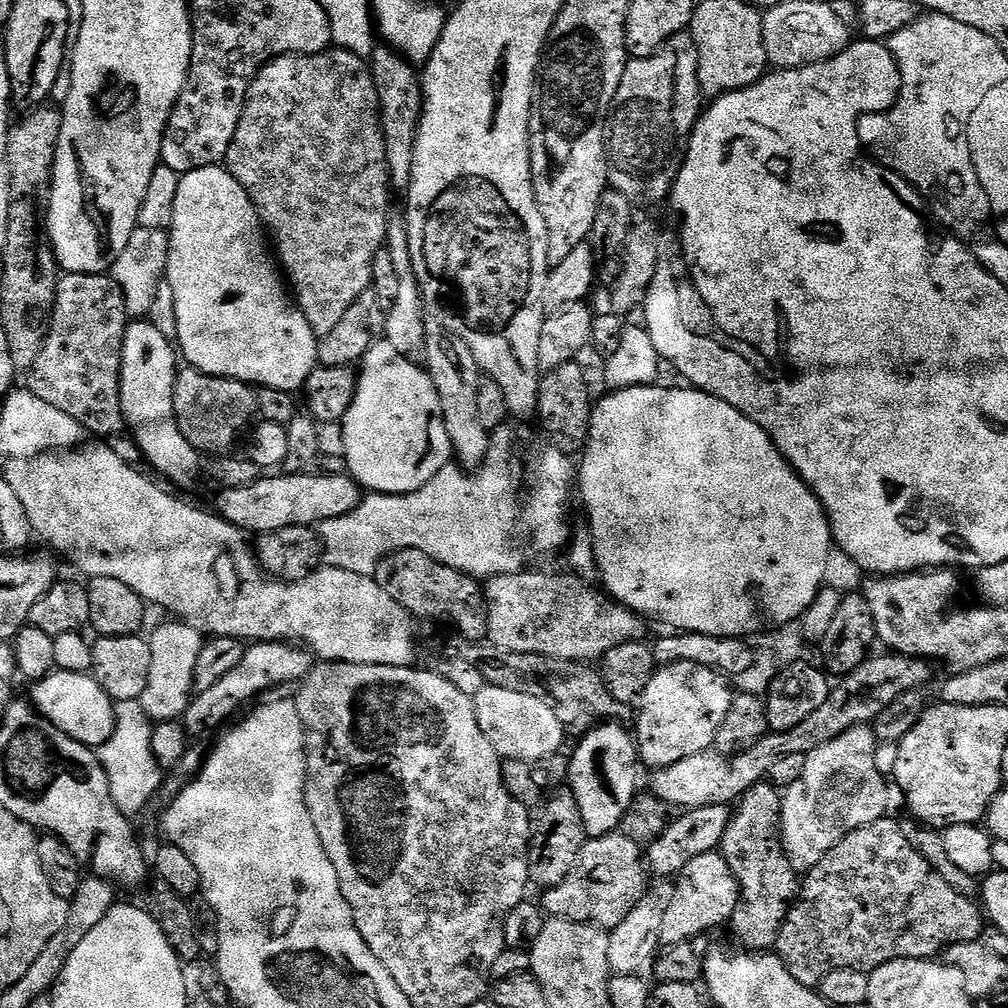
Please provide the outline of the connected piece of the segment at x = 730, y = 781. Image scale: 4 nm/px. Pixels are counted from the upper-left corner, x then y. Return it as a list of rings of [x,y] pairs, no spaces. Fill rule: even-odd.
[[[873,655],[864,660],[862,666],[858,666],[849,676],[843,677],[837,683],[840,685],[837,688],[835,685],[829,691],[826,702],[822,702],[822,706],[818,706],[818,710],[814,710],[814,714],[810,714],[806,722],[785,732],[769,731],[768,735],[754,742],[750,750],[737,752],[734,756],[727,757],[715,750],[709,750],[694,754],[690,758],[682,758],[682,762],[674,762],[674,766],[661,768],[653,775],[656,777],[652,780],[651,791],[680,810],[715,804],[731,805],[739,801],[746,794],[746,790],[761,783],[771,773],[772,764],[778,762],[778,758],[786,758],[786,754],[813,752],[851,728],[871,725],[876,716],[882,714],[882,710],[886,710],[890,702],[894,702],[894,698],[923,689],[923,684],[932,676],[933,665],[925,657],[884,655],[888,656]]]

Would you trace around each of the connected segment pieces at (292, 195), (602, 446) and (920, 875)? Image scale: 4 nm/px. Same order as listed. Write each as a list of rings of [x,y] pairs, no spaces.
[[[329,50],[313,56],[299,54],[277,56],[275,60],[270,61],[252,81],[248,91],[248,101],[244,104],[238,130],[234,134],[234,142],[230,142],[226,167],[233,178],[246,190],[246,194],[252,200],[252,205],[256,208],[256,213],[260,216],[261,225],[270,233],[274,241],[275,255],[294,289],[294,299],[303,310],[305,318],[310,322],[317,337],[322,338],[330,334],[330,330],[334,330],[334,326],[338,326],[338,322],[342,322],[346,313],[363,297],[360,295],[371,289],[372,263],[378,250],[385,247],[388,238],[390,173],[386,158],[384,126],[380,123],[380,96],[376,92],[372,70],[366,63],[365,57],[343,50]]]
[[[683,386],[684,388],[660,388],[653,390],[651,387],[643,388],[622,388],[619,390],[609,391],[609,396],[604,396],[595,401],[592,410],[592,425],[588,431],[588,443],[583,449],[582,457],[584,461],[578,464],[578,492],[584,495],[584,504],[588,507],[587,527],[591,529],[593,538],[593,552],[596,555],[596,564],[599,568],[599,579],[602,581],[603,587],[613,599],[619,601],[620,604],[627,605],[628,608],[640,613],[645,618],[653,616],[656,620],[661,620],[664,624],[669,624],[672,630],[683,634],[685,632],[693,632],[699,636],[717,636],[718,638],[734,638],[735,636],[747,637],[747,632],[764,632],[767,628],[775,628],[780,630],[785,624],[794,624],[799,621],[801,616],[806,614],[806,610],[810,606],[810,602],[814,602],[814,598],[818,598],[821,588],[825,587],[826,580],[824,575],[828,572],[828,559],[834,553],[834,541],[832,539],[832,528],[828,524],[828,514],[824,511],[824,505],[820,499],[816,497],[807,482],[793,470],[792,465],[784,459],[784,455],[776,449],[776,444],[765,432],[756,425],[748,416],[744,416],[735,408],[726,402],[722,402],[717,396],[712,396],[708,392],[701,392],[691,386]]]
[[[885,818],[846,834],[846,838],[842,838],[842,842],[838,842],[838,846],[834,846],[834,850],[830,850],[830,854],[826,854],[826,858],[822,858],[822,862],[818,862],[818,866],[811,868],[803,877],[798,895],[793,900],[792,908],[786,914],[784,925],[776,939],[775,951],[790,970],[790,974],[794,974],[794,978],[798,978],[798,982],[802,982],[807,988],[815,989],[821,978],[835,968],[853,968],[869,973],[891,960],[930,960],[939,957],[948,945],[956,944],[959,940],[981,939],[986,927],[981,905],[973,897],[963,896],[958,890],[954,890],[954,886],[950,886],[950,882],[946,882],[946,878],[942,878],[942,874],[938,874],[934,866],[930,866],[930,862],[926,862],[926,858],[922,858],[922,854],[914,850],[914,846],[910,846],[903,823],[899,819],[897,821],[892,819]]]

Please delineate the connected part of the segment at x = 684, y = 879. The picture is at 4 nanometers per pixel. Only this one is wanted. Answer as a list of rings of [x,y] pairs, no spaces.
[[[715,850],[691,859],[675,877],[674,883],[674,899],[670,901],[662,921],[661,945],[686,942],[695,936],[711,933],[711,928],[719,924],[727,925],[731,921],[740,901],[740,881],[734,878],[734,870],[730,870],[730,862],[726,862],[723,852]]]

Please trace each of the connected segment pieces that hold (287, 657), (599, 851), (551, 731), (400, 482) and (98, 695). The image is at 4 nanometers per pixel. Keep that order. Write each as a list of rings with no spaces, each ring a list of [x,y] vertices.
[[[257,641],[251,643],[242,660],[215,686],[197,693],[188,703],[182,723],[189,737],[210,732],[224,723],[240,706],[258,694],[280,684],[303,681],[315,667],[313,653],[285,641]]]
[[[609,834],[585,843],[576,868],[558,886],[543,893],[542,907],[549,917],[573,920],[583,924],[599,924],[605,930],[617,928],[638,906],[650,887],[650,873],[641,845],[623,834]]]
[[[486,686],[475,696],[478,726],[504,760],[541,760],[561,751],[566,729],[558,714],[539,696]]]
[[[387,338],[377,340],[364,355],[358,368],[354,402],[342,425],[345,438],[342,460],[348,463],[352,479],[369,493],[418,492],[454,456],[434,382],[419,363],[394,350]]]
[[[57,669],[31,688],[30,700],[36,710],[76,741],[82,741],[91,748],[99,748],[113,736],[116,729],[115,701],[91,673]]]

